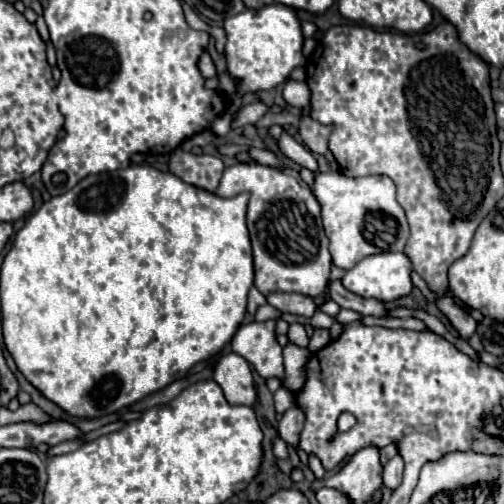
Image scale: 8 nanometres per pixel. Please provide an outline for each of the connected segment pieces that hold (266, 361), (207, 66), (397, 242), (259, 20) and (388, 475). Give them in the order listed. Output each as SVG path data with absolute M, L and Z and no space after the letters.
M275 320L239 326L231 344L233 352L253 364L261 378L279 378L281 382L285 380L283 350L275 340Z
M203 52L199 56L199 70L201 70L201 74L205 78L213 78L215 76L215 66L213 66L213 62L211 62L211 58L209 58L207 52Z
M319 172L315 174L311 190L321 204L323 228L329 238L329 252L335 266L349 270L365 256L403 250L409 238L409 226L405 212L397 202L397 188L391 178L347 178L343 174Z
M271 4L259 10L243 10L241 14L227 18L223 28L227 32L227 72L233 80L237 80L239 92L271 90L285 82L293 68L305 64L305 58L301 54L303 34L293 8Z
M397 454L383 468L383 486L389 490L397 490L401 484L401 478L403 478L403 460Z

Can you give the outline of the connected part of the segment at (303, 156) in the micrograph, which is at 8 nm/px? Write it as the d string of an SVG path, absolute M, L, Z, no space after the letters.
M285 131L281 134L281 138L279 138L279 152L281 152L281 156L293 160L295 164L309 168L311 172L317 170L317 160L313 158L311 150L307 150L303 144L295 142L295 140L289 136L289 133Z

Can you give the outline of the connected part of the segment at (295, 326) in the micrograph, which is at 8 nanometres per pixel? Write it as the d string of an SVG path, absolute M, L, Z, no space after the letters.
M293 322L293 324L289 326L287 336L289 336L289 340L291 340L293 344L297 344L297 346L307 346L307 342L309 342L309 338L307 338L307 334L305 334L305 326L299 324L299 322Z

